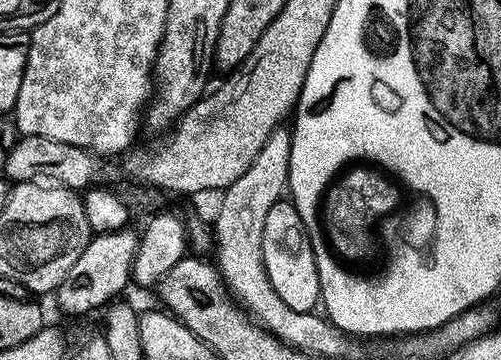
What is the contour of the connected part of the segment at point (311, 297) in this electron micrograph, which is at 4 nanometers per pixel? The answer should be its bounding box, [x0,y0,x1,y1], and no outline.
[263,200,320,314]

